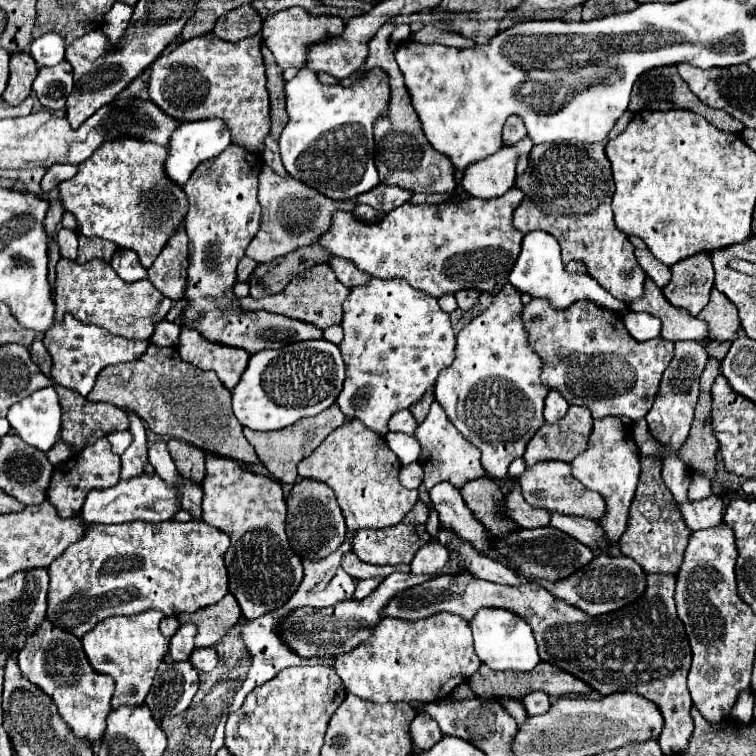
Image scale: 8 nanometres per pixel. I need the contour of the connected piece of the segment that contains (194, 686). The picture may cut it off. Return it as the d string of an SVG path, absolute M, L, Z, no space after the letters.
M166 660L166 662L160 664L160 668L156 672L152 690L146 696L146 706L152 710L154 720L162 722L168 716L176 716L176 714L184 712L190 706L196 690L198 690L198 672L194 670L194 666L190 662L172 662L172 660Z

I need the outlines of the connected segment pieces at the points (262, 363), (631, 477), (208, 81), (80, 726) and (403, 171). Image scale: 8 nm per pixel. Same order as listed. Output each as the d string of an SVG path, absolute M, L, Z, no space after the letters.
M304 340L280 350L264 350L250 356L240 382L232 390L232 410L244 428L266 432L290 426L306 416L332 406L342 390L344 360L336 344L328 340Z
M608 416L600 422L594 422L594 430L592 430L588 448L582 454L578 454L576 460L572 460L572 476L576 480L584 482L584 486L588 490L602 494L602 498L606 502L606 512L604 512L604 516L598 518L598 524L604 530L604 540L610 542L612 546L618 544L618 540L626 532L628 508L630 508L630 500L632 500L636 484L638 484L638 476L640 476L638 454L640 454L640 450L638 450L636 442L632 440L628 426L624 426L616 416Z
M198 36L188 42L178 44L174 50L164 52L152 66L150 66L150 84L148 96L150 100L168 116L180 122L204 120L204 118L224 118L226 126L232 132L232 140L256 154L262 154L264 138L270 132L270 100L266 90L264 78L264 62L260 52L260 36L244 38L240 42L226 42L216 36Z
M42 620L40 626L34 630L34 634L26 640L24 648L20 648L18 666L30 682L40 686L56 702L60 716L78 738L90 742L102 738L106 730L106 716L112 710L110 698L114 682L112 678L96 674L92 670L82 650L82 642L74 634L56 628L48 620Z
M386 22L376 36L368 42L368 56L364 62L362 72L382 68L388 76L388 86L390 86L390 102L388 102L388 112L386 116L380 116L374 124L374 140L376 140L376 168L380 174L380 180L388 186L400 186L404 190L412 192L426 192L426 194L436 194L436 192L454 192L456 190L456 168L452 160L438 150L432 148L432 144L426 140L422 132L420 118L410 102L410 94L404 86L404 78L396 66L394 54L388 48L388 38L392 34L394 26L392 22Z

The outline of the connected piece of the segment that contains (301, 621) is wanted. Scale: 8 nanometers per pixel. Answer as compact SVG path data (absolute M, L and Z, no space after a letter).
M448 546L448 550L450 550L448 562L436 574L420 574L420 576L416 576L416 574L394 572L388 578L384 578L384 582L368 598L364 598L362 602L346 600L346 602L338 602L338 604L322 608L322 610L318 610L318 608L296 608L296 610L292 610L280 622L280 636L282 636L284 644L292 652L296 652L300 658L324 658L324 656L336 658L338 654L344 654L344 652L352 650L352 646L358 646L360 642L370 638L372 626L376 626L376 622L382 618L382 610L386 606L386 600L392 598L392 594L396 594L400 590L406 590L410 586L422 584L422 582L432 580L432 578L442 576L442 574L456 576L456 574L466 572L466 566L464 566L464 560L460 558L460 554L456 550L452 550L450 546Z

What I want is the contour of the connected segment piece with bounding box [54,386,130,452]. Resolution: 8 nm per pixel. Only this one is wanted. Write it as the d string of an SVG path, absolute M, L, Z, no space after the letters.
M54 386L58 390L58 398L60 398L60 406L62 406L62 440L74 446L74 452L80 452L86 442L94 442L98 436L108 436L110 432L116 430L128 430L130 428L130 420L128 414L112 404L104 404L104 402L88 402L84 396L76 394L74 390L68 390L64 386Z

